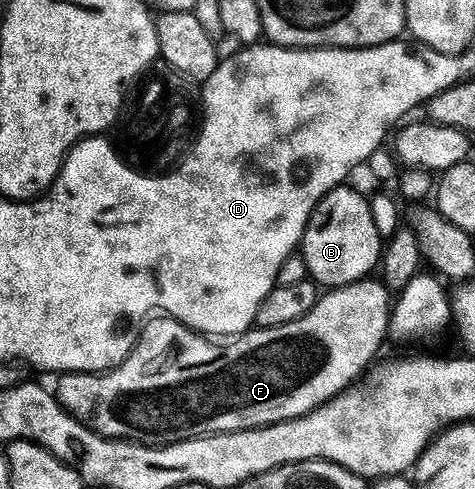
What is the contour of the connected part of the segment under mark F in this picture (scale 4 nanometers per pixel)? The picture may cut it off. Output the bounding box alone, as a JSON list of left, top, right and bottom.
[54,278,394,442]

